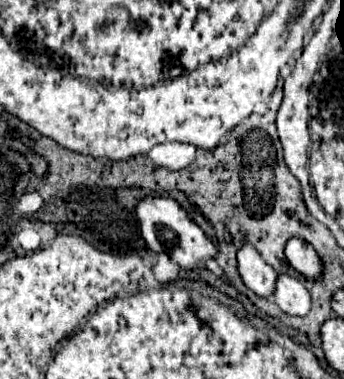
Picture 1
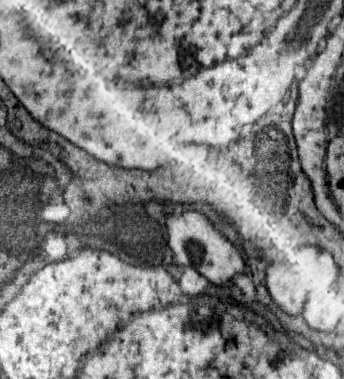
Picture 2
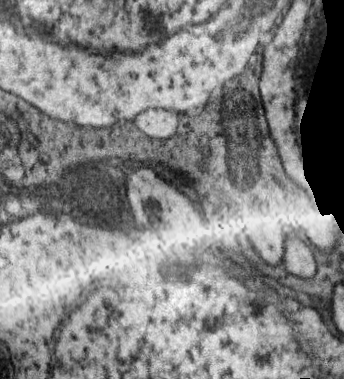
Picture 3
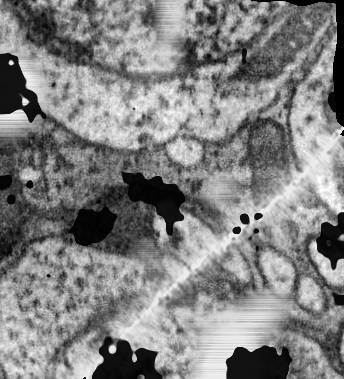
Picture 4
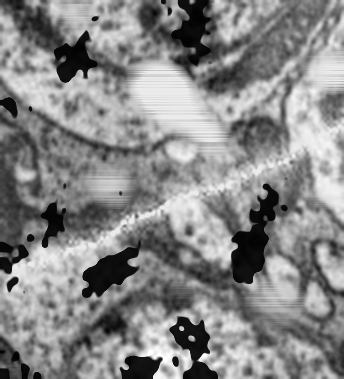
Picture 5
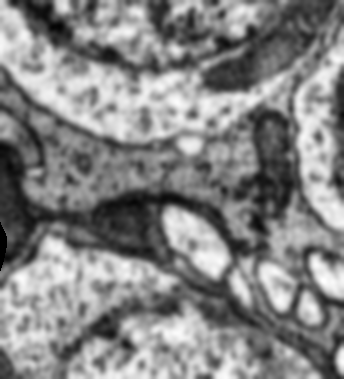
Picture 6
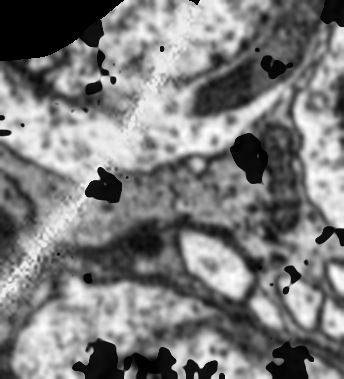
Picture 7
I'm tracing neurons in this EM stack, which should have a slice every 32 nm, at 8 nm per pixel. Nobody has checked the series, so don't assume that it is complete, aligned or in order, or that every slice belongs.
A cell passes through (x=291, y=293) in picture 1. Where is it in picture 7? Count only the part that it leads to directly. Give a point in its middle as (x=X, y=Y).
(x=335, y=323)

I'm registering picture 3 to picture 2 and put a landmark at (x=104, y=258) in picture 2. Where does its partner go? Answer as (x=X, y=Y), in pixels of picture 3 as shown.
(x=62, y=216)

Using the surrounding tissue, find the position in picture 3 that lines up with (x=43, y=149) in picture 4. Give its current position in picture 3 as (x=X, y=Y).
(x=15, y=129)

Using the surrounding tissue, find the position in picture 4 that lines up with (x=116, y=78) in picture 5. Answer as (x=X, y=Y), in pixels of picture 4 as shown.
(x=120, y=80)

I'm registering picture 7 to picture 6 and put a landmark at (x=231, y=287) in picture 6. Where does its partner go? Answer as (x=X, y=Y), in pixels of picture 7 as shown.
(x=252, y=302)

